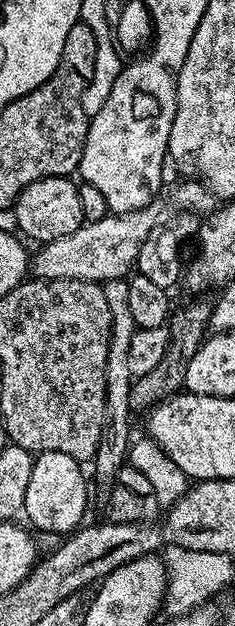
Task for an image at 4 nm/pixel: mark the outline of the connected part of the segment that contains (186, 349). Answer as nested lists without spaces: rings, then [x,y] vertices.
[[[191,298],[188,304],[183,304],[174,309],[171,313],[169,327],[171,330],[171,341],[165,352],[165,358],[157,362],[154,370],[149,370],[149,374],[138,377],[131,385],[129,394],[129,406],[133,410],[150,410],[156,404],[160,404],[168,396],[173,396],[184,391],[183,383],[185,382],[185,366],[187,360],[193,358],[193,354],[199,345],[203,343],[209,332],[211,323],[212,301],[207,298]]]

